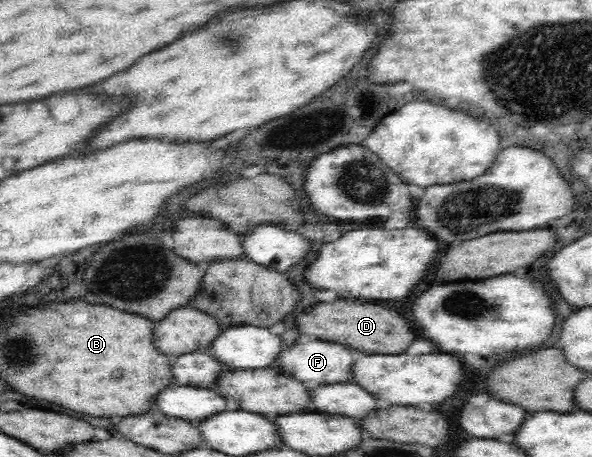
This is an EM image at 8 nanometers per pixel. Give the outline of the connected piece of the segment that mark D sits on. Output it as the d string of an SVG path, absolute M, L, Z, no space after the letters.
M333 300L319 302L311 308L305 308L295 320L293 326L300 338L317 338L323 342L337 342L357 352L367 354L399 354L403 353L408 344L415 338L407 320L391 310L371 304L359 304L349 300Z

